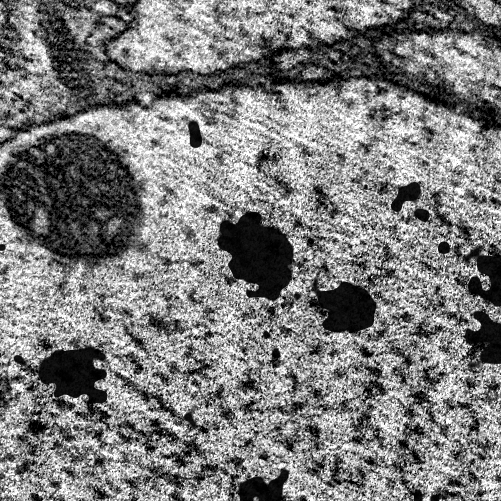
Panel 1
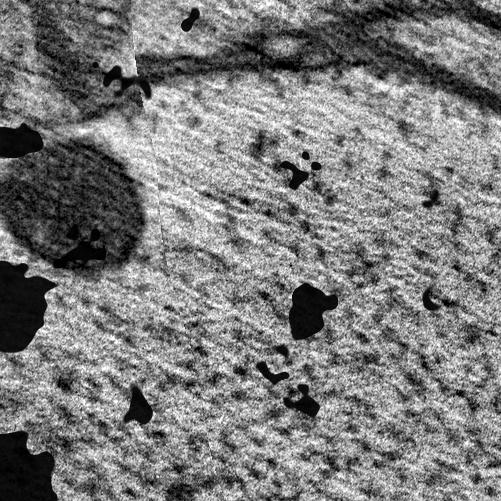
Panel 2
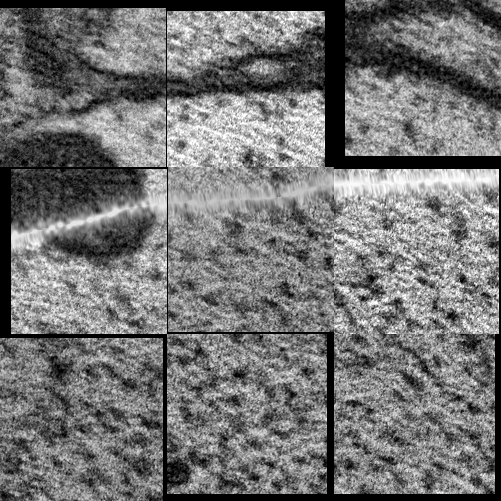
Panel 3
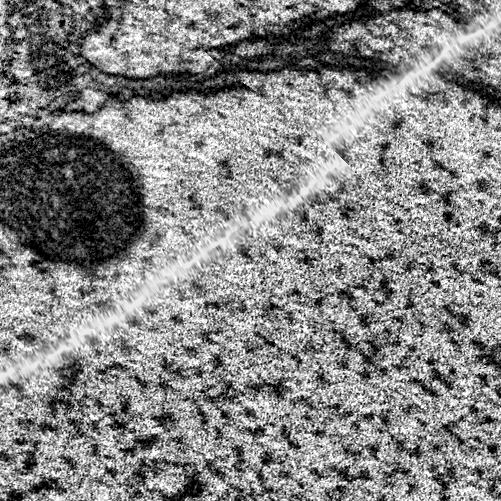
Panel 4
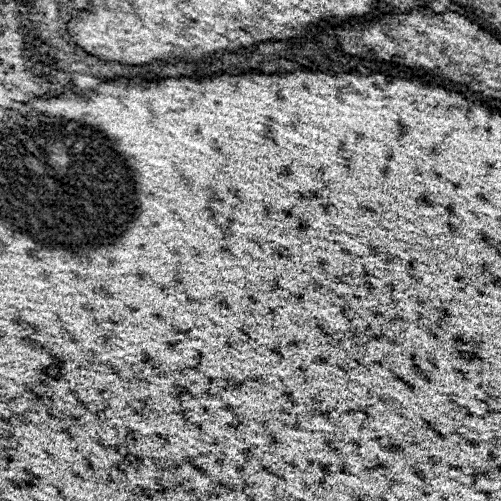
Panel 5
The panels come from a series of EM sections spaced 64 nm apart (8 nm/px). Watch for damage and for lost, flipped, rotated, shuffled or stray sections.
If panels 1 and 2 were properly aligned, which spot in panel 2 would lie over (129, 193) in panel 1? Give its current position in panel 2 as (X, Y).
(131, 205)

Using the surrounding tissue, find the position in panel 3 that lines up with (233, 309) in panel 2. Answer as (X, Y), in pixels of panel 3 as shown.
(241, 318)

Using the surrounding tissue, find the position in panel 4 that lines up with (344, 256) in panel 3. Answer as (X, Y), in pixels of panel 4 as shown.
(358, 260)

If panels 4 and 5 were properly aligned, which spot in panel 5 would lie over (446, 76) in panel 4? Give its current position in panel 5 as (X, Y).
(451, 90)

